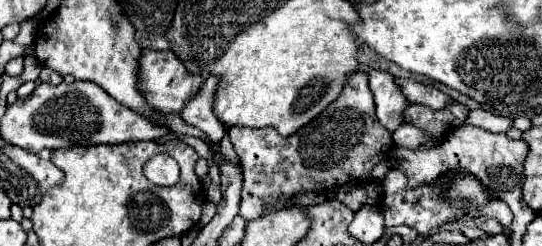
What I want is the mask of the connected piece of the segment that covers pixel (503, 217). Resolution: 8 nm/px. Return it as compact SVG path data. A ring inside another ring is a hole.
M498 199L490 201L488 205L475 209L470 213L472 218L486 216L498 220L502 226L508 227L513 220L513 214L508 205Z

